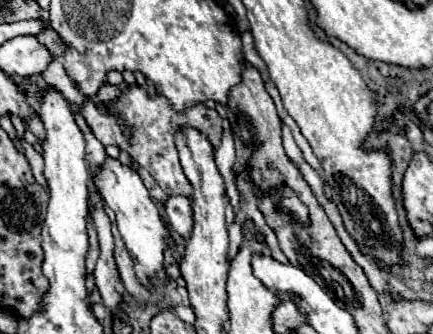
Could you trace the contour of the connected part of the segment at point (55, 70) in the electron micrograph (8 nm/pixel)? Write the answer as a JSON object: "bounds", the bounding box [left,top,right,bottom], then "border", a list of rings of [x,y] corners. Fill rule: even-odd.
{"bounds":[42,58,80,104],"border":[[[58,58],[52,60],[52,64],[46,68],[46,72],[42,74],[42,78],[46,80],[46,84],[50,84],[52,88],[56,88],[58,92],[62,92],[62,96],[76,104],[76,100],[80,100],[80,96],[76,96],[76,88],[72,88],[72,80],[68,80],[68,74],[64,72],[64,66],[60,64]]]}

